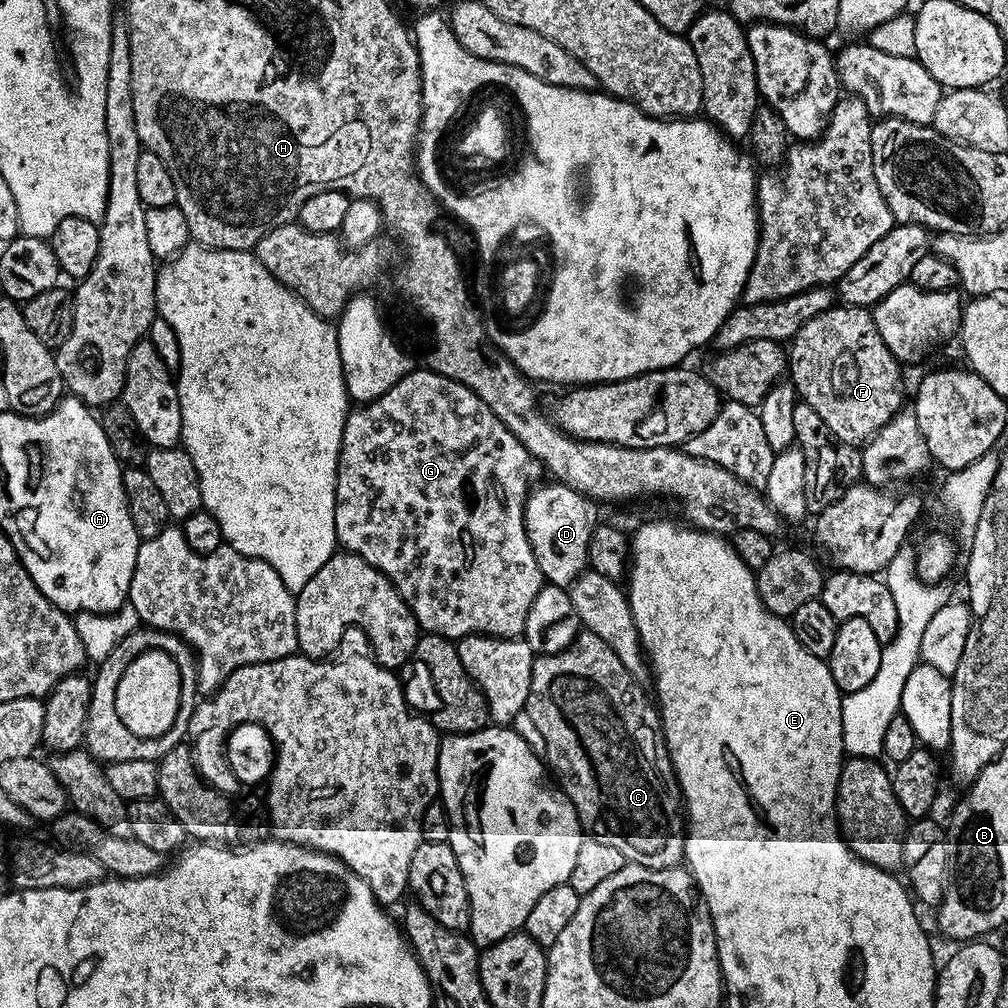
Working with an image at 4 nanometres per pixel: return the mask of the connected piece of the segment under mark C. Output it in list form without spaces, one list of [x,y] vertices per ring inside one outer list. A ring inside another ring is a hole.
[[[581,630],[574,638],[574,642],[570,642],[570,646],[566,646],[566,650],[549,656],[537,655],[534,670],[530,674],[530,694],[526,698],[526,711],[528,717],[534,722],[534,726],[538,726],[538,730],[542,733],[542,738],[546,742],[546,754],[543,759],[554,780],[554,775],[556,775],[555,783],[560,791],[574,806],[581,829],[587,835],[598,838],[598,842],[606,842],[608,845],[614,846],[622,853],[627,863],[641,864],[647,868],[674,868],[684,859],[686,817],[682,811],[680,786],[676,783],[676,775],[668,757],[668,747],[664,744],[664,733],[660,726],[657,705],[650,699],[649,693],[647,696],[640,689],[640,683],[641,681],[637,677],[630,674],[630,670],[626,670],[626,666],[622,666],[622,658],[618,658],[618,654],[614,654],[614,650],[610,650],[610,646],[606,646],[606,642],[602,642],[602,638],[598,638],[598,634]]]

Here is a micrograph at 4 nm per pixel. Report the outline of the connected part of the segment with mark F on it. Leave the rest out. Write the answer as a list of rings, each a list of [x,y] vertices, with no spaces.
[[[833,306],[825,310],[822,314],[818,314],[814,318],[810,318],[810,322],[806,322],[806,326],[802,326],[798,330],[798,334],[793,336],[790,341],[790,355],[788,356],[788,368],[790,369],[790,382],[796,388],[797,397],[803,403],[808,404],[817,412],[818,418],[822,418],[822,422],[826,422],[828,427],[835,436],[842,442],[847,444],[855,444],[863,446],[867,444],[874,434],[878,434],[878,430],[882,430],[882,426],[886,426],[886,422],[890,422],[890,418],[894,418],[896,413],[905,407],[904,404],[904,380],[900,377],[902,365],[899,360],[894,358],[894,354],[885,346],[882,340],[882,334],[876,329],[876,323],[872,317],[871,311],[866,308],[849,308],[847,306]]]

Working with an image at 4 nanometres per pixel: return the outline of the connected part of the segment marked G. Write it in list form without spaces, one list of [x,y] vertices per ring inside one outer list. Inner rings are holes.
[[[412,370],[390,390],[386,390],[386,394],[353,407],[344,417],[344,433],[336,467],[336,539],[341,549],[354,552],[366,562],[370,562],[370,566],[377,568],[396,587],[425,633],[442,636],[445,640],[453,642],[462,639],[463,636],[478,635],[501,636],[515,640],[523,637],[526,614],[530,614],[530,606],[534,606],[538,590],[546,583],[534,558],[534,550],[526,538],[524,525],[524,504],[528,500],[530,485],[541,479],[540,474],[542,475],[540,461],[528,453],[526,446],[522,446],[522,442],[518,442],[514,434],[510,434],[508,427],[493,414],[486,402],[482,402],[482,398],[478,398],[478,394],[474,394],[465,384],[460,384],[449,376],[431,370]]]

